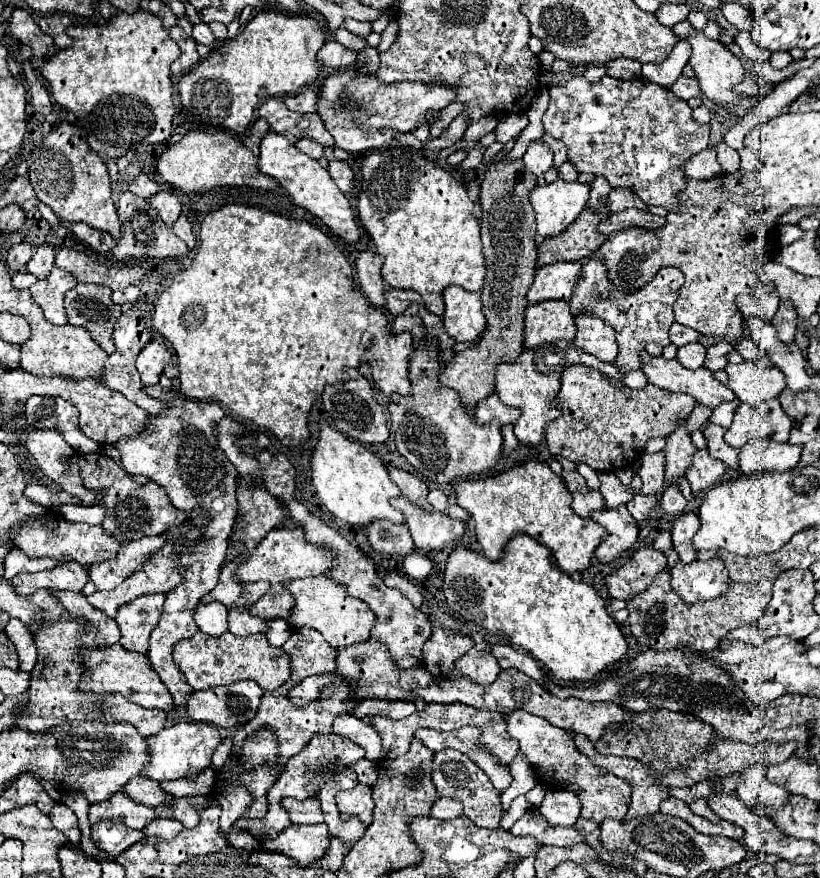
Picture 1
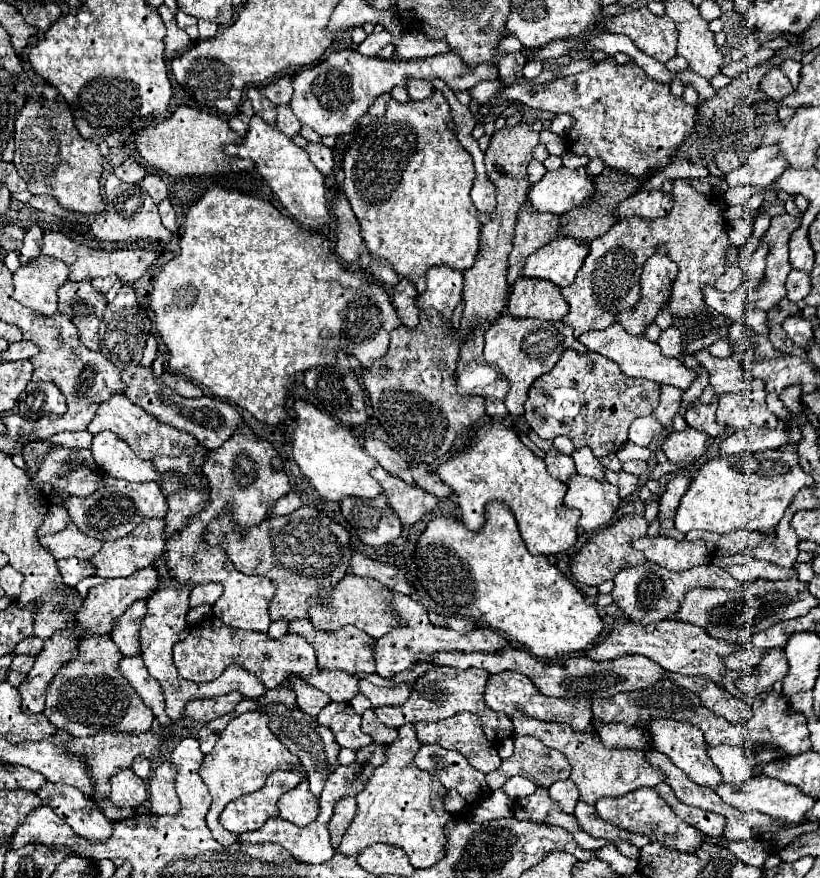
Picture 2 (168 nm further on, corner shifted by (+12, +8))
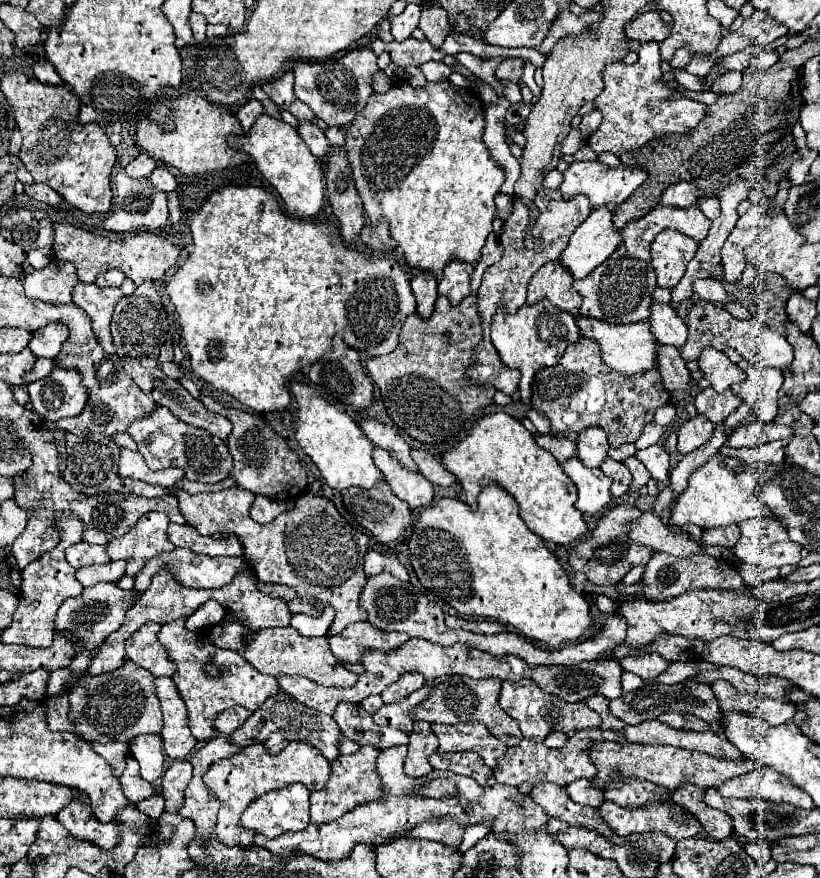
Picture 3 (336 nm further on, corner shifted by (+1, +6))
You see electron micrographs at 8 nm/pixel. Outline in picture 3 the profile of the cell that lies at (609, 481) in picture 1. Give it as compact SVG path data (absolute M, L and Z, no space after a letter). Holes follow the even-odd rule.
M587 428L579 434L577 440L577 458L589 468L601 468L607 460L607 436L601 428Z

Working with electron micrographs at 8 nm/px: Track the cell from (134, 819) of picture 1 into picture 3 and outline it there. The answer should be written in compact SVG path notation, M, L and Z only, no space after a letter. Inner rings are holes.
M133 756L127 758L127 768L125 768L125 772L123 772L123 776L119 780L123 784L125 798L129 802L133 802L133 804L137 804L137 802L141 802L141 800L155 794L153 784L149 784L147 780L143 780L139 776L139 764L137 764L137 760Z

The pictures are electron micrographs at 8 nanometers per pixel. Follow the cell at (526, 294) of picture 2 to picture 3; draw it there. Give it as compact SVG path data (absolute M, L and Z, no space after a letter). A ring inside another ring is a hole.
M555 260L541 266L529 282L527 304L535 304L539 300L549 300L555 308L565 310L569 314L577 314L581 306L581 296L573 290L573 276Z

